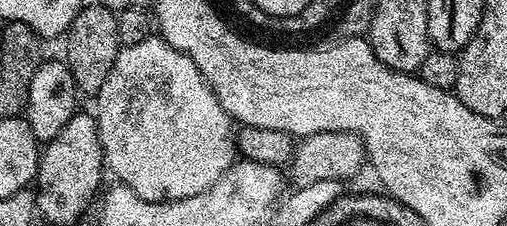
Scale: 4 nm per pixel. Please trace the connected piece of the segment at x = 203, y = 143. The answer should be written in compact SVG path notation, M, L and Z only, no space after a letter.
M157 35L120 48L108 78L95 94L95 100L95 118L108 172L147 202L176 201L200 194L208 190L236 160L232 118L221 107L187 53L177 51Z

